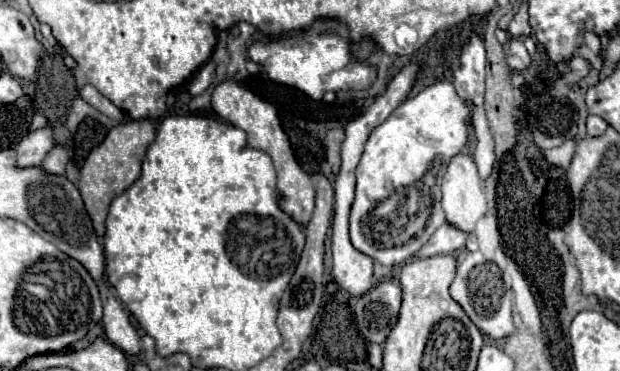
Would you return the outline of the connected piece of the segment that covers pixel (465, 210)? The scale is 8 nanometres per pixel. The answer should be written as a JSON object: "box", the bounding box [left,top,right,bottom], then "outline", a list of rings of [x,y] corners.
{"box":[442,154,486,234],"outline":[[[458,154],[454,156],[454,160],[450,162],[446,174],[444,174],[444,182],[442,182],[442,210],[446,212],[446,220],[448,224],[456,226],[458,230],[464,230],[466,234],[472,234],[476,228],[476,222],[486,214],[486,196],[484,196],[484,188],[476,170],[474,160],[468,154]]]}

